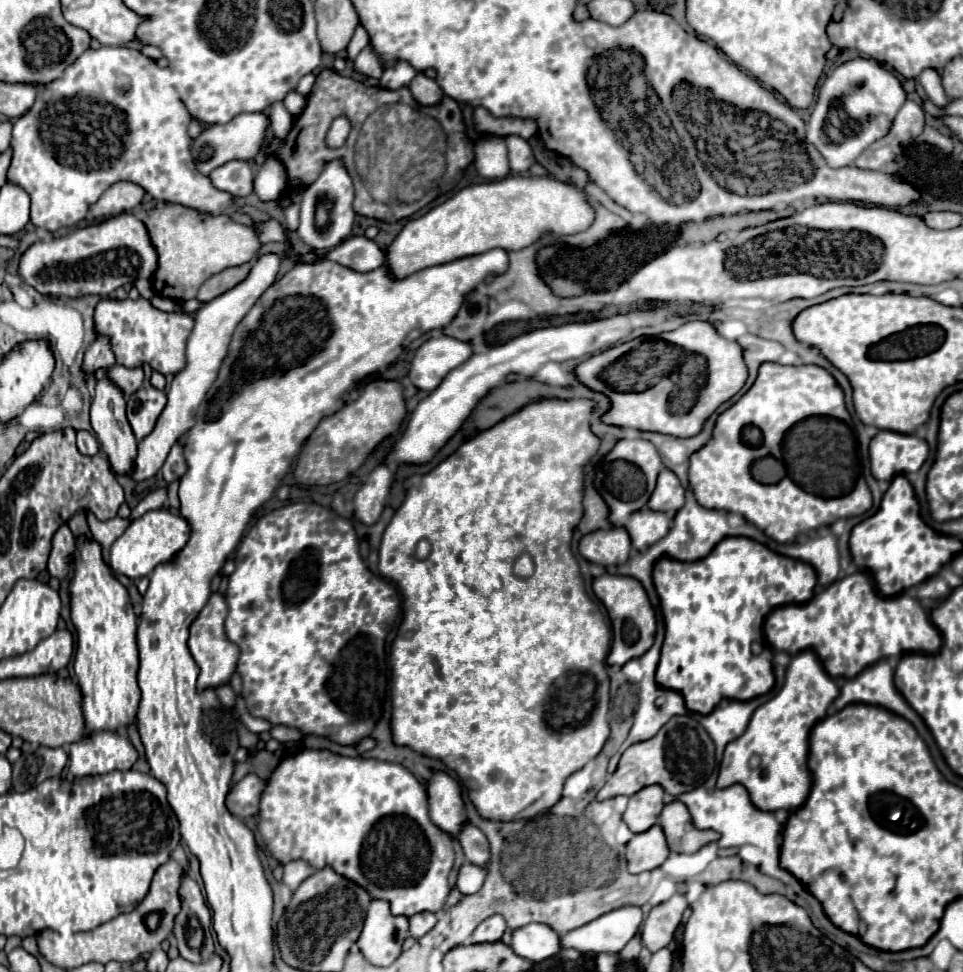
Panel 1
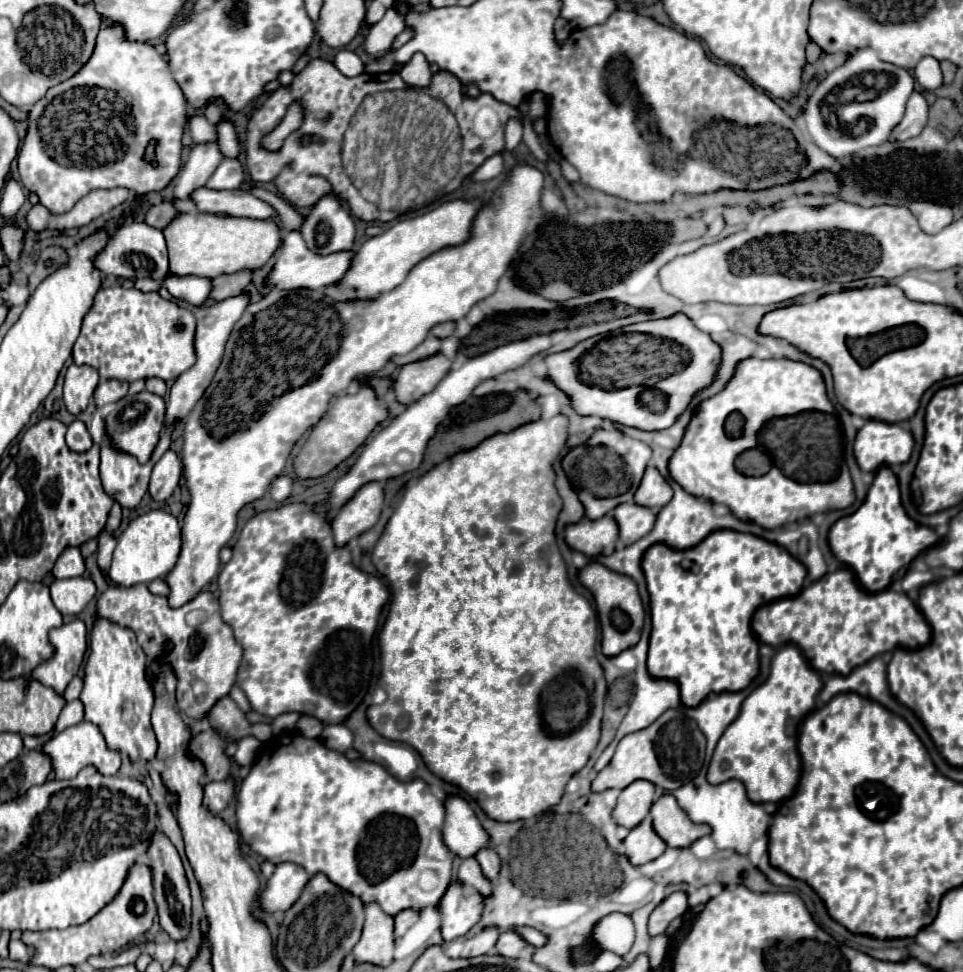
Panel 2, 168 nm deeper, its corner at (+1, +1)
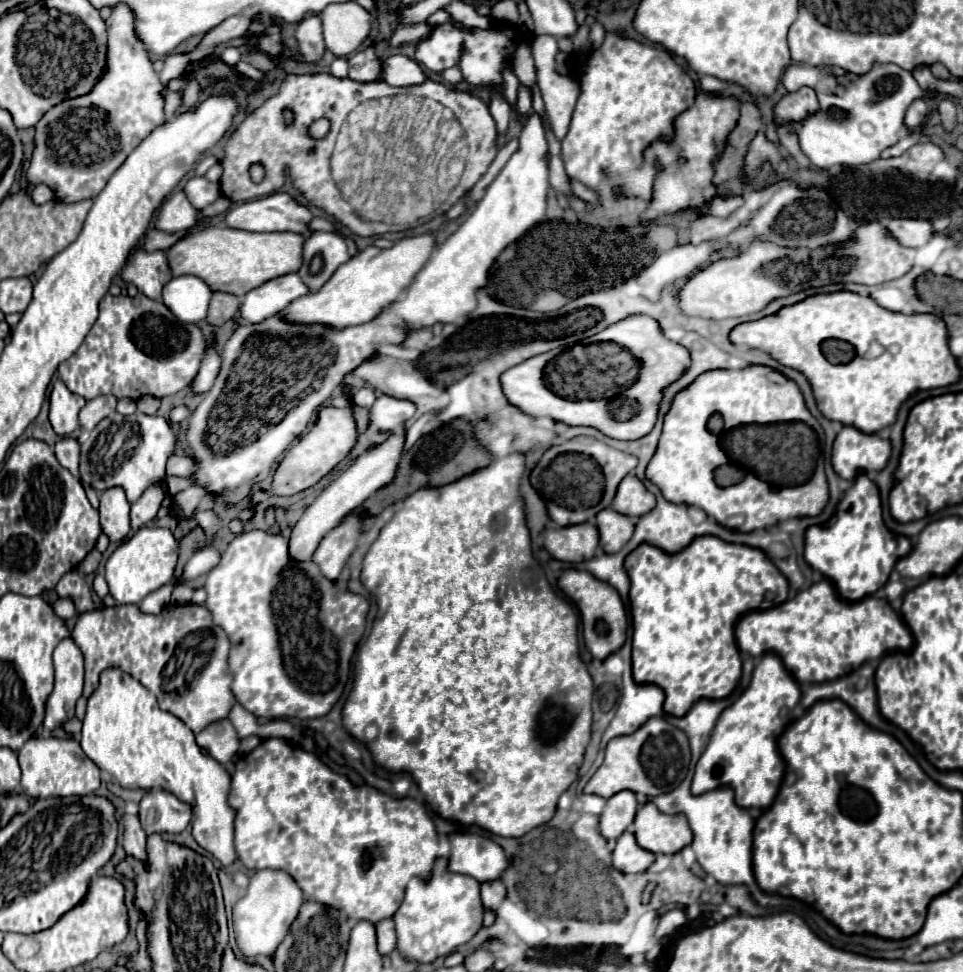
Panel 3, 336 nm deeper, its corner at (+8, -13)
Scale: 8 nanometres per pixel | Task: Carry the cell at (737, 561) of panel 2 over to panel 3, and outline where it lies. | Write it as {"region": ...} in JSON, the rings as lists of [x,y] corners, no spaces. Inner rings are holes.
{"region":[[[696,537],[680,553],[666,553],[642,543],[626,557],[626,571],[632,581],[632,673],[638,683],[652,683],[664,689],[666,715],[684,717],[700,699],[724,699],[740,683],[742,661],[734,639],[736,623],[750,611],[776,607],[788,599],[788,579],[760,551],[748,545],[726,543],[720,537]]]}

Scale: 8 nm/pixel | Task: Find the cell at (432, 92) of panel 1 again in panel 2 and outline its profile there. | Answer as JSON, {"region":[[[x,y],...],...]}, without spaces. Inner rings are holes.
{"region":[[[415,53],[411,57],[411,61],[407,61],[401,71],[399,71],[401,79],[411,85],[411,87],[427,87],[431,83],[431,67],[427,63],[427,59],[423,57],[423,53]]]}

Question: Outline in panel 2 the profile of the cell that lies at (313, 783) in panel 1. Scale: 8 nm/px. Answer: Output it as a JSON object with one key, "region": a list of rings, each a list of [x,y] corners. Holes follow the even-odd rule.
{"region":[[[281,733],[275,735],[265,747],[263,753],[257,757],[257,761],[253,763],[249,775],[241,781],[241,787],[237,791],[237,829],[239,835],[243,837],[245,843],[249,843],[249,847],[259,853],[263,859],[271,861],[271,863],[283,863],[283,861],[293,861],[297,865],[301,865],[303,869],[307,869],[309,875],[315,873],[323,873],[327,875],[327,879],[335,885],[339,885],[341,889],[347,889],[349,893],[357,895],[363,903],[379,903],[381,909],[387,915],[397,915],[403,909],[415,909],[421,911],[425,907],[435,905],[441,895],[445,893],[449,881],[451,881],[451,869],[453,869],[453,853],[445,847],[443,839],[441,839],[441,829],[443,829],[443,821],[445,821],[445,807],[443,803],[429,791],[429,785],[421,779],[413,779],[413,781],[399,781],[395,779],[383,765],[367,761],[367,759],[347,759],[343,753],[337,753],[333,749],[327,749],[319,739],[307,739],[301,733]]]}

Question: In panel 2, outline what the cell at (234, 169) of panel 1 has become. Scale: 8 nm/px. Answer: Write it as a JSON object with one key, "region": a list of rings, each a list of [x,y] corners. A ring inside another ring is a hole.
{"region":[[[223,159],[215,173],[207,181],[207,189],[239,189],[239,185],[245,181],[245,167],[239,159]]]}

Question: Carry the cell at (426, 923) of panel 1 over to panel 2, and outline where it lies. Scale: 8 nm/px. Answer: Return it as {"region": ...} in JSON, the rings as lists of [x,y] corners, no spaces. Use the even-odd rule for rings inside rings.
{"region":[[[403,909],[395,915],[395,937],[401,937],[415,921],[419,919],[419,913],[413,909]]]}

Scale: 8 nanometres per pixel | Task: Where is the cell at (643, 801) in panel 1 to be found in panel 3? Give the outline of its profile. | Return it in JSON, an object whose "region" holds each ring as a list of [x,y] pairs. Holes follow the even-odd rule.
{"region":[[[620,791],[620,795],[612,795],[600,815],[600,833],[608,839],[618,839],[628,825],[632,825],[636,811],[638,799],[632,791]]]}

